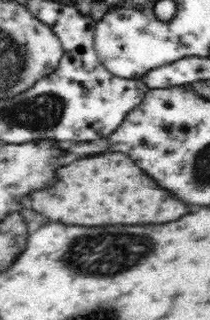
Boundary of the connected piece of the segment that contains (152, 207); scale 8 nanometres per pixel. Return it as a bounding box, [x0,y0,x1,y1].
[29,154,187,226]

